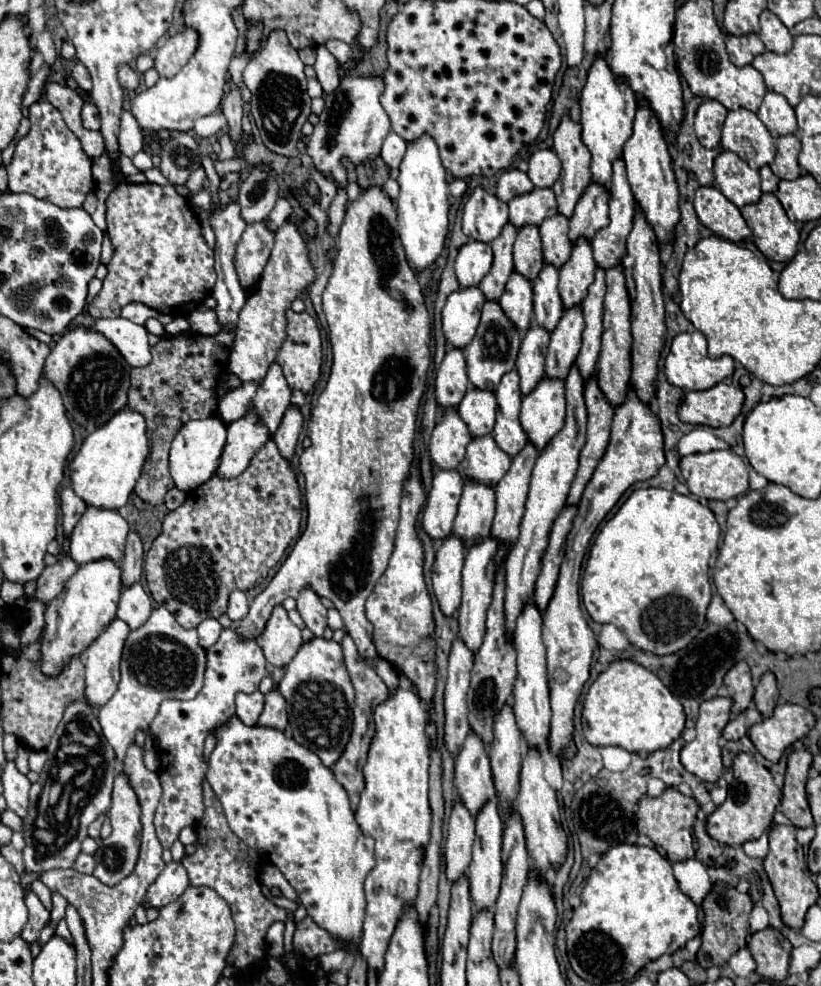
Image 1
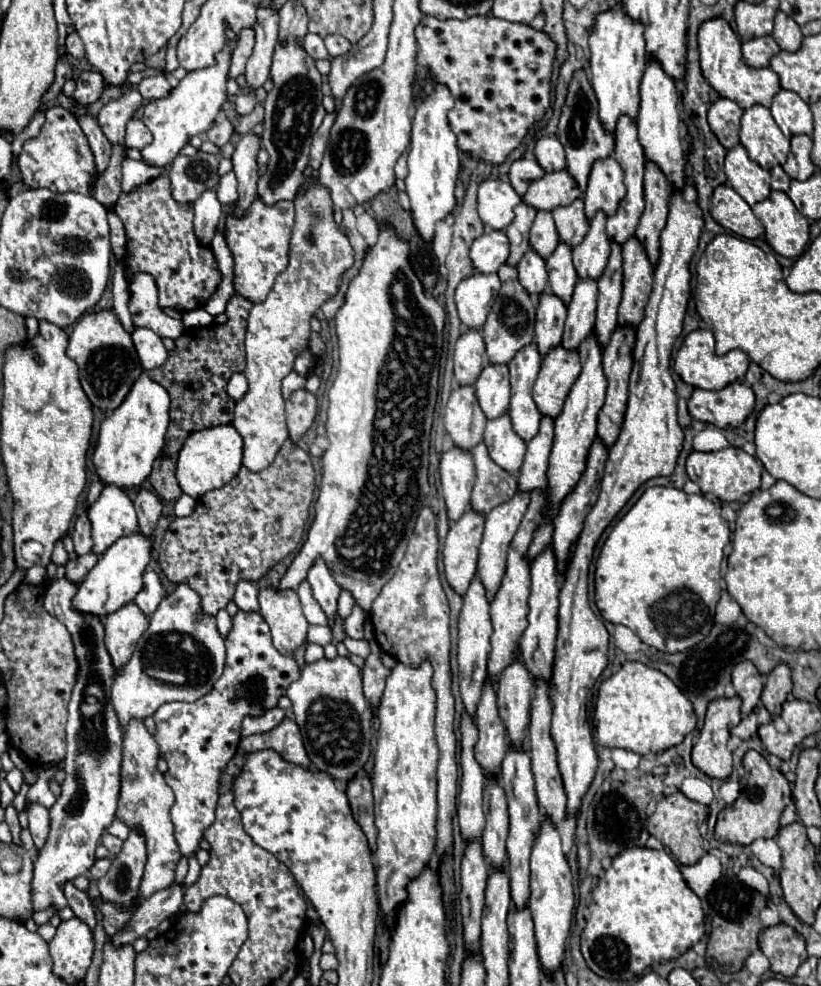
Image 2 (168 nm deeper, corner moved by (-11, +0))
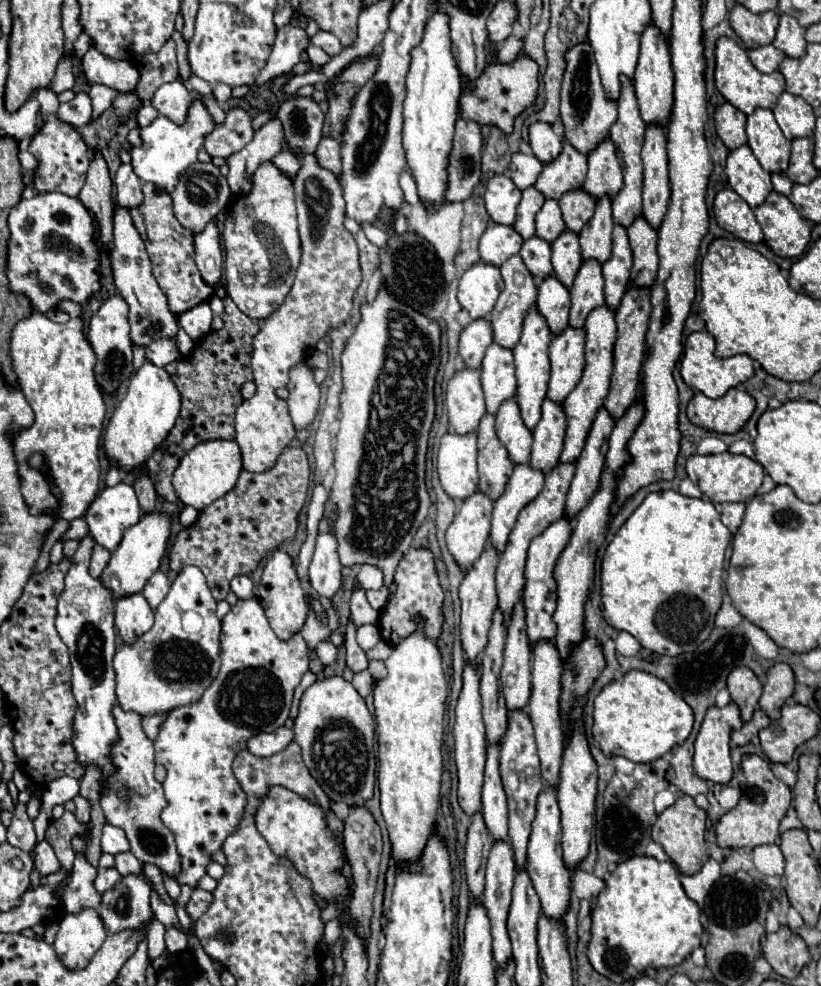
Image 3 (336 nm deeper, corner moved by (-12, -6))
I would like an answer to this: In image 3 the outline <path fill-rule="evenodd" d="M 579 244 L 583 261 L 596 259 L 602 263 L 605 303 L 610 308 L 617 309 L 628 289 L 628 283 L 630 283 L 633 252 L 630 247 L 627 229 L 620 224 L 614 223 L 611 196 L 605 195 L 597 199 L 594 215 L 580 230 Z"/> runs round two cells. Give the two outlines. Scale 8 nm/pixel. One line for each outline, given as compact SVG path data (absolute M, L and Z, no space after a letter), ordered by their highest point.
M601 196L597 199L594 215L579 233L583 261L596 259L604 263L610 258L614 226L611 196Z
M615 224L612 233L612 252L610 258L602 263L604 278L605 303L612 309L617 309L630 283L630 273L633 267L633 252L630 247L627 229Z

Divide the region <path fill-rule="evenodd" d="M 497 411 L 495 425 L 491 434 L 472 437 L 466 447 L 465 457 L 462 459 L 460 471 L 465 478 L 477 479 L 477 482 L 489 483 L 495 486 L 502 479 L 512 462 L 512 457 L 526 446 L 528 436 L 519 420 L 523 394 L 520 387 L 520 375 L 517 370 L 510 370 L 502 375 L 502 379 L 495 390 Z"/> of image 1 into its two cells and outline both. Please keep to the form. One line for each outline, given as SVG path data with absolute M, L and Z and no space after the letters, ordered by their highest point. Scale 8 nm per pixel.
M510 370L502 375L495 396L497 411L491 434L494 435L498 447L514 457L529 442L519 420L523 394L517 370Z
M485 434L471 438L460 471L464 479L473 478L495 486L508 472L511 462L512 457L498 447L494 435Z

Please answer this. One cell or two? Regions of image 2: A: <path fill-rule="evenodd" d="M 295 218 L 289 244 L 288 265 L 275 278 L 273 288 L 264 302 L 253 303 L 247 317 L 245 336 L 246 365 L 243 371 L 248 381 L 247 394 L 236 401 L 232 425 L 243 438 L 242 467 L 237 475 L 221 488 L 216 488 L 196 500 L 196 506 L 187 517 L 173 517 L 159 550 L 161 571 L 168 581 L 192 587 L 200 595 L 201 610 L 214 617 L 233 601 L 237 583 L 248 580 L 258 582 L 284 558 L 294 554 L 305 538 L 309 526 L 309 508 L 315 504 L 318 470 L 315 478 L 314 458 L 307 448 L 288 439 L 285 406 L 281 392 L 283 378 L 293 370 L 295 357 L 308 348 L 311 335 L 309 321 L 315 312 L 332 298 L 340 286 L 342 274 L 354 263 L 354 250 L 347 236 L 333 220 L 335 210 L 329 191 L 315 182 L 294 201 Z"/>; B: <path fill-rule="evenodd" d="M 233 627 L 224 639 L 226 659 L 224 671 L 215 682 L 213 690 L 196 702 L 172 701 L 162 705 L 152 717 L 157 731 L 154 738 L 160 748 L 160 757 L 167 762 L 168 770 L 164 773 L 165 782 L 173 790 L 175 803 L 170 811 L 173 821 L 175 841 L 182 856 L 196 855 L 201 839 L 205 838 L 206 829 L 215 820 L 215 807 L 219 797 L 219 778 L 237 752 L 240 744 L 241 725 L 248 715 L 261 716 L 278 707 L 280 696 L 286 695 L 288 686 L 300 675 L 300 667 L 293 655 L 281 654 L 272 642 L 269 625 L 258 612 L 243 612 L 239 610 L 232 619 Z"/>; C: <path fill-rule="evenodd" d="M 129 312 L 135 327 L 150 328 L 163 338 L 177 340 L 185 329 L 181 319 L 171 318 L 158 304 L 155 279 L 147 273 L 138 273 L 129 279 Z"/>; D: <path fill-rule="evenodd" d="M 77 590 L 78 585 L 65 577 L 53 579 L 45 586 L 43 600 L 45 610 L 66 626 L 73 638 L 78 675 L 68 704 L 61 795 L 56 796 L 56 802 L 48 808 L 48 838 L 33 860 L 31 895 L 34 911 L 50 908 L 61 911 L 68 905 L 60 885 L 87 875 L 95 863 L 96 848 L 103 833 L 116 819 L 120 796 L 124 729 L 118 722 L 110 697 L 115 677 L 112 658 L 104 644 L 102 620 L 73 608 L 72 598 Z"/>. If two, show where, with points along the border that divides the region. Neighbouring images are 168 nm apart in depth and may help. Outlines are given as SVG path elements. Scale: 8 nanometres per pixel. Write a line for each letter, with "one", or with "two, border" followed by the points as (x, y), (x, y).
A: two, border (287, 438), (277, 450), (272, 461), (263, 469), (251, 471), (246, 467), (242, 467)
B: one
C: one
D: one

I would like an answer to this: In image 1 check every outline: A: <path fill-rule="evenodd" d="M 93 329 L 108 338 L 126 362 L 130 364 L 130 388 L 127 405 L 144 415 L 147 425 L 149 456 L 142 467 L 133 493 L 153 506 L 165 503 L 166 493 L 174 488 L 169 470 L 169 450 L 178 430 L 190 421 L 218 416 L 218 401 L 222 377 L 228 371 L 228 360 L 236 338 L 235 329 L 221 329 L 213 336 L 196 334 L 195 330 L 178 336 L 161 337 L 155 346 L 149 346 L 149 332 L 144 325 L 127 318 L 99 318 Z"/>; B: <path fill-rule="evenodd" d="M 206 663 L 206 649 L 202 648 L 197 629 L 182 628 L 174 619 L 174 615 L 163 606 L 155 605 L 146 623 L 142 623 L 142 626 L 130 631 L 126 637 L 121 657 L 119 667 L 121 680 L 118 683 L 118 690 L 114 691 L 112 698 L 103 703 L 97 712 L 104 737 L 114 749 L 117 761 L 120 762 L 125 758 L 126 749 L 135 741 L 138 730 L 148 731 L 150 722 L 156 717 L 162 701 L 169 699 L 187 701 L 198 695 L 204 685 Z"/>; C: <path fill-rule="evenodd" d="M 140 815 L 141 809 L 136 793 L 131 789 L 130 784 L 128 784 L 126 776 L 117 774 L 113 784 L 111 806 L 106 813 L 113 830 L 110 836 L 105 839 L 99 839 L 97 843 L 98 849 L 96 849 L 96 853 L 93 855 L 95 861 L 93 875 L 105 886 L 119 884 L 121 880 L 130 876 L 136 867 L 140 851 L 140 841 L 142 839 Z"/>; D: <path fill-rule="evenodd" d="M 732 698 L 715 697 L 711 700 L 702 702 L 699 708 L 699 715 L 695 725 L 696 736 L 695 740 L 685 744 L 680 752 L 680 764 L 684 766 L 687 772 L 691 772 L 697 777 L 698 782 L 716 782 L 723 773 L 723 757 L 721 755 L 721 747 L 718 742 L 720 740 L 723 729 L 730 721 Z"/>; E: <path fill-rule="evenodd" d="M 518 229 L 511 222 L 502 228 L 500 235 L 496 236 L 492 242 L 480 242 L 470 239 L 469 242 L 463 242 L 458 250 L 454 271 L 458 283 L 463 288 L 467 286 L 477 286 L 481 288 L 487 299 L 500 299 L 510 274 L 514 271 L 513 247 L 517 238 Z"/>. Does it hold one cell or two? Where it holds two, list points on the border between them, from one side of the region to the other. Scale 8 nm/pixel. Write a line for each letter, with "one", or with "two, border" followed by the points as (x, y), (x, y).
A: two, border (151, 347), (151, 360), (146, 365), (131, 367)
B: one
C: one
D: one
E: two, border (489, 243), (488, 245), (492, 250), (492, 262), (490, 268), (481, 278), (479, 285)

